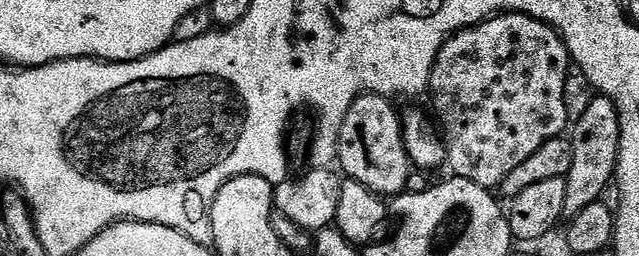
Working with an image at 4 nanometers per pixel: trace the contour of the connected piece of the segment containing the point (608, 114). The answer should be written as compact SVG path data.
M596 97L588 109L584 109L584 117L580 117L573 124L574 135L572 142L574 152L572 153L572 169L566 176L567 199L564 201L564 211L567 216L572 217L580 213L580 209L588 209L588 205L599 202L606 191L606 186L611 186L618 170L618 146L620 145L620 121L618 120L618 110L612 100L605 97Z

